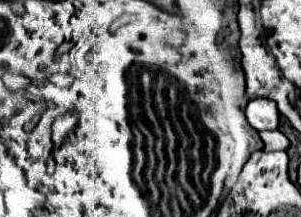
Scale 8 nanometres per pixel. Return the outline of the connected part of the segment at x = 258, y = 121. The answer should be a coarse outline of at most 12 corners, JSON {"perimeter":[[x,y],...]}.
{"perimeter":[[269,98],[249,100],[247,122],[257,130],[277,130],[279,110]]}

